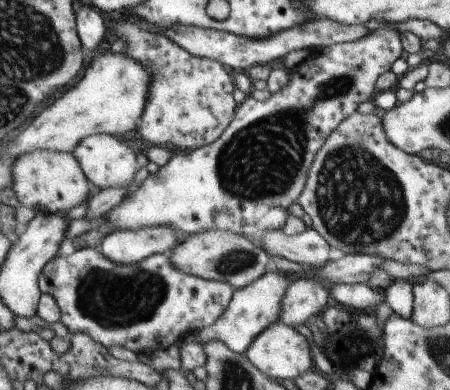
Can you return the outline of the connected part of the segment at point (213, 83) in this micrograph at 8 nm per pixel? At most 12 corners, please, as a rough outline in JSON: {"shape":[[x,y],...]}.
{"shape":[[117,20],[152,88],[138,134],[197,149],[232,122],[235,82],[220,61]]}

